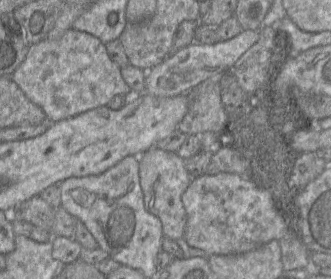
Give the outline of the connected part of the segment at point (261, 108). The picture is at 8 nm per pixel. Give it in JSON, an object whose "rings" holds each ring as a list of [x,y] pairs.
{"rings":[[[277,31],[270,62],[270,80],[266,86],[251,94],[244,92],[242,105],[228,115],[228,122],[224,125],[224,142],[230,150],[245,159],[250,167],[250,180],[256,187],[271,194],[275,208],[282,216],[287,230],[295,235],[299,230],[300,217],[297,194],[301,190],[292,187],[290,176],[300,153],[292,149],[291,138],[298,131],[310,130],[311,126],[314,127],[314,122],[305,117],[292,91],[279,92],[275,88],[275,78],[288,57],[288,35]]]}

